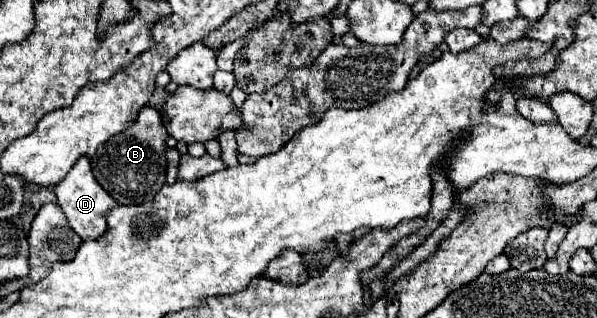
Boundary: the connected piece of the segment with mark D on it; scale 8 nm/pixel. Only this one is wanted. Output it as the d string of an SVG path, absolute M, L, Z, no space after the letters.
M81 156L73 168L69 170L69 174L55 186L55 194L57 194L57 204L63 208L69 226L83 238L83 240L99 240L105 232L107 232L107 220L105 216L109 214L109 210L113 206L117 206L117 202L113 200L113 196L109 196L109 192L105 192L101 188L101 184L93 178L91 172L91 164L89 158Z

